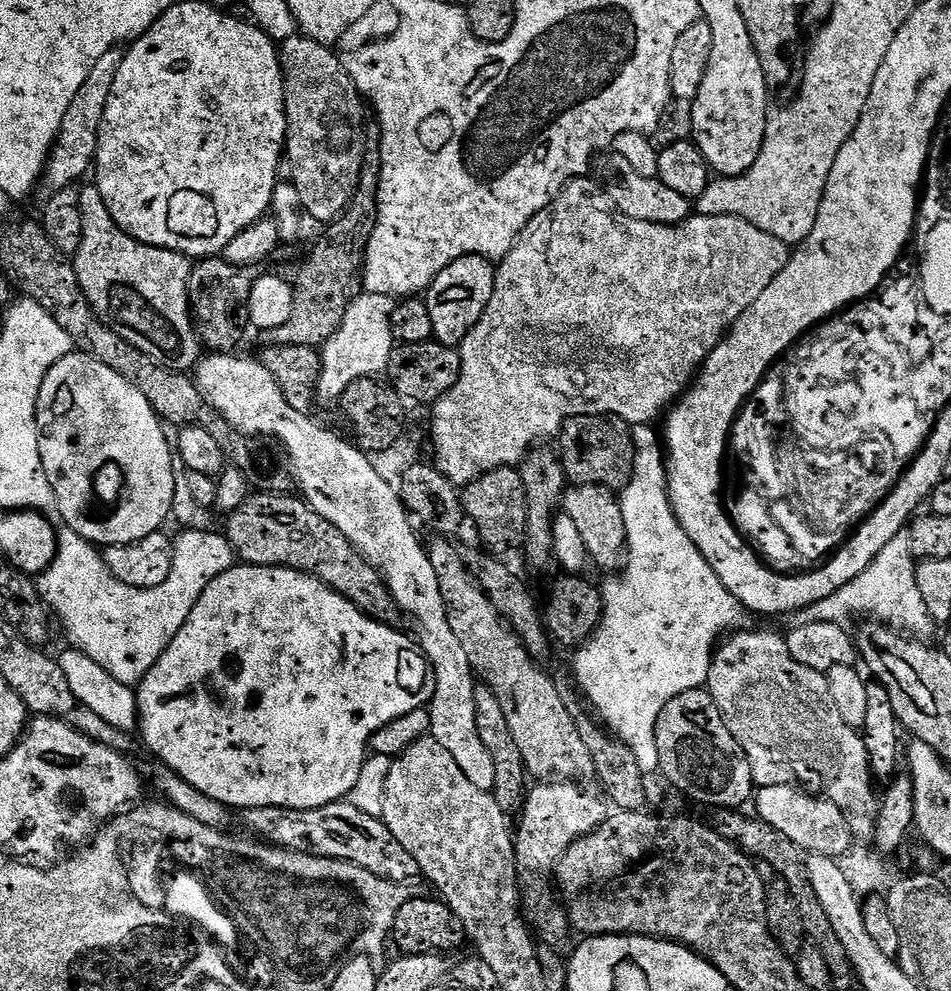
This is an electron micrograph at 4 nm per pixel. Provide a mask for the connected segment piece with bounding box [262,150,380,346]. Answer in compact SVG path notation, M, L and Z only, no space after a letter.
M376 150L364 153L358 186L343 214L327 225L320 241L304 260L294 279L294 310L282 326L263 333L265 345L323 346L342 326L346 310L364 287L364 255L378 222L378 186L380 185L380 154Z

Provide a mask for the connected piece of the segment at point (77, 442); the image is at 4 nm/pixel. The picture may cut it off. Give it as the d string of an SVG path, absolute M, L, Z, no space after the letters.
M74 350L66 358L59 360L54 367L48 371L42 382L42 390L38 394L36 403L36 425L38 426L38 454L40 455L40 468L46 474L50 486L54 490L56 505L60 511L59 519L70 530L74 530L82 538L97 546L111 546L113 544L133 544L150 534L161 531L167 522L168 516L173 515L174 509L174 466L172 465L172 451L166 442L166 434L162 434L162 421L157 416L150 402L122 374L114 374L110 366L102 366L94 358L90 358L85 352Z

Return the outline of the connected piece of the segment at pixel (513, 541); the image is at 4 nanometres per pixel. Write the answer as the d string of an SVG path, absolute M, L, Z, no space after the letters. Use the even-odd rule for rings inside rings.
M499 468L482 474L474 482L463 485L464 515L476 527L480 540L492 554L523 549L526 534L526 490L516 468Z

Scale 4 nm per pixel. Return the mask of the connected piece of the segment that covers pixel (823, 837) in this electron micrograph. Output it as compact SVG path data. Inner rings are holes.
M795 785L759 787L754 796L755 804L757 817L785 834L803 853L836 859L854 843L844 814L833 802Z

